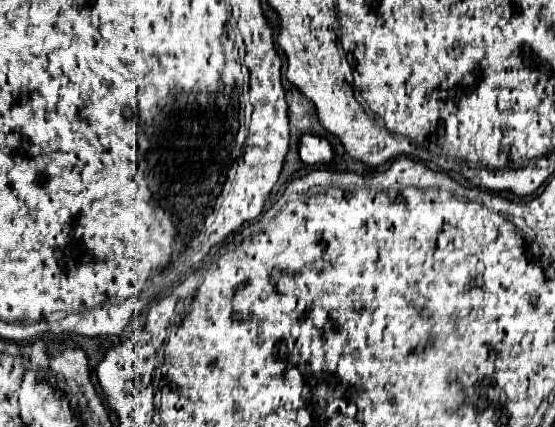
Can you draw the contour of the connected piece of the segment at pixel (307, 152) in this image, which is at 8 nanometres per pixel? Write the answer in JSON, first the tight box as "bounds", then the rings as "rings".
{"bounds":[299,133,333,165],"rings":[[[305,133],[301,137],[299,157],[305,165],[327,165],[333,161],[333,147],[325,137]]]}

